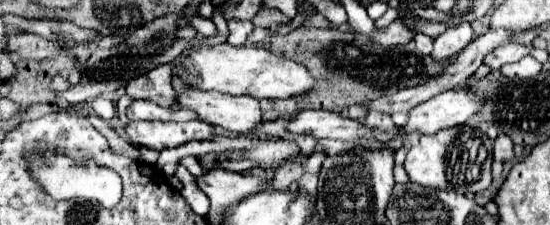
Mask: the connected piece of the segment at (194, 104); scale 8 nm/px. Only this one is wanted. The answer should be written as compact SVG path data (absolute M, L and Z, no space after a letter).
M189 87L175 95L181 109L191 109L205 123L219 125L231 133L251 131L261 121L259 101L251 97L233 97L219 91L203 91Z

